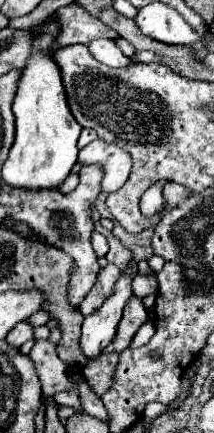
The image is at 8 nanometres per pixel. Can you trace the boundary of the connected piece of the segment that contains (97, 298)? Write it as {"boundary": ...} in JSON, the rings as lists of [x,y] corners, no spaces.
{"boundary":[[[111,263],[99,271],[93,289],[89,291],[89,295],[79,305],[79,313],[83,317],[87,317],[93,311],[97,311],[97,307],[101,307],[101,303],[105,303],[105,299],[109,295],[113,295],[113,287],[117,283],[117,277],[121,277],[121,271],[115,265],[111,265]]]}

